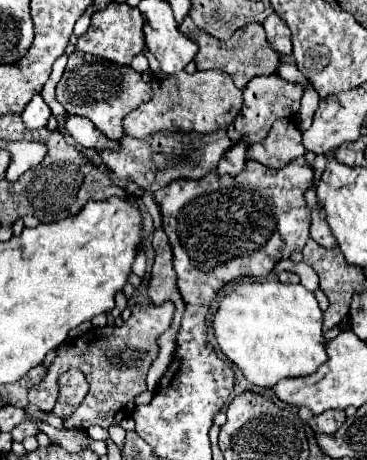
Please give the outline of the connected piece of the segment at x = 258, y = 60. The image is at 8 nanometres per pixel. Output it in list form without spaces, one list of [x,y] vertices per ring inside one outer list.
[[[187,16],[179,28],[189,40],[197,42],[199,44],[199,52],[197,52],[197,58],[195,58],[195,64],[197,64],[197,70],[223,70],[225,74],[229,74],[235,82],[237,88],[245,88],[247,82],[255,76],[269,76],[269,74],[275,74],[281,58],[275,50],[271,50],[267,38],[265,38],[265,30],[261,24],[249,24],[241,30],[237,30],[231,38],[227,41],[217,40],[215,36],[211,34],[205,34],[201,32],[193,22],[191,18]]]

